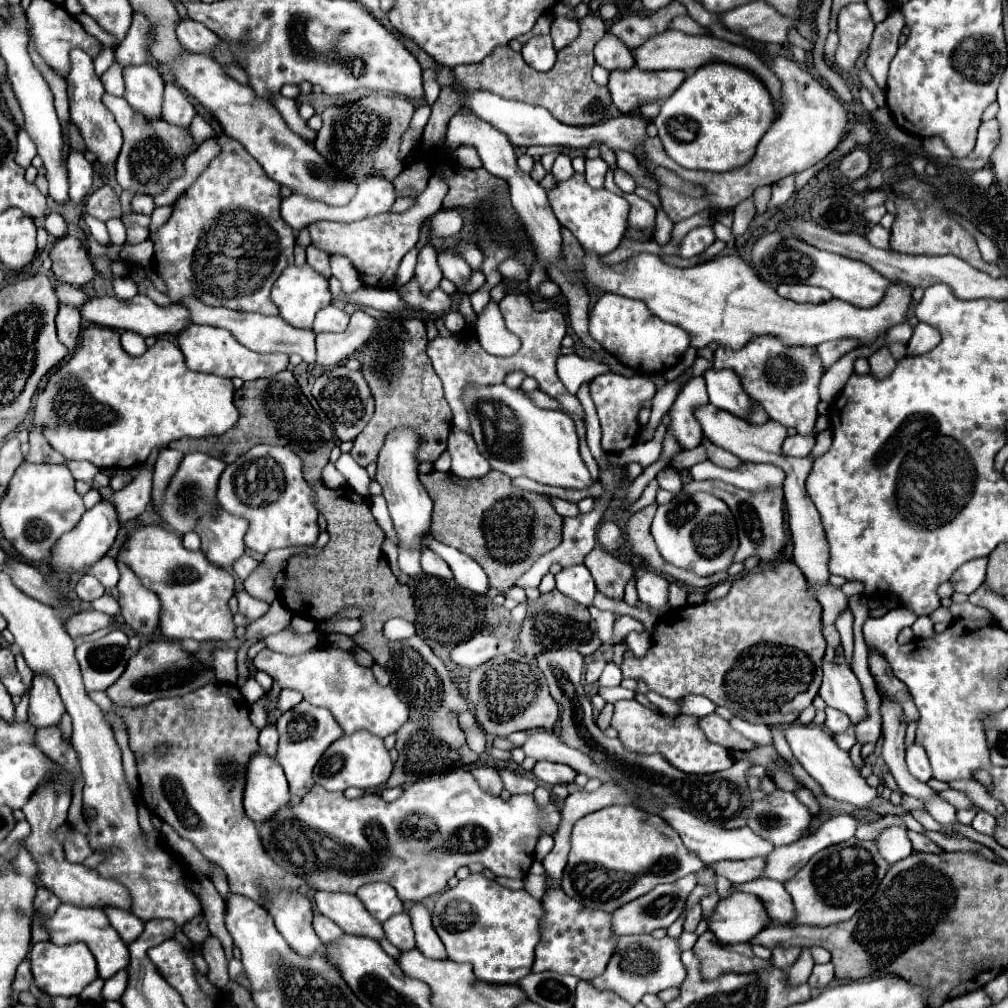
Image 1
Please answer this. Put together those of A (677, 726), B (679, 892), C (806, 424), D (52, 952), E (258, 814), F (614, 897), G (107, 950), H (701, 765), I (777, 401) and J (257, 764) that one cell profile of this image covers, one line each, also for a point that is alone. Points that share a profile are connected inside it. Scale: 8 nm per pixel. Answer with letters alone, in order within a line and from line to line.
A H
B
C I
D
E J
F
G

